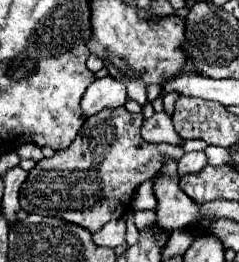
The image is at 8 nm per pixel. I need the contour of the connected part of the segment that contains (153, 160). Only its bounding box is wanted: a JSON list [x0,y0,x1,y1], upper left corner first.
[19,106,183,232]

